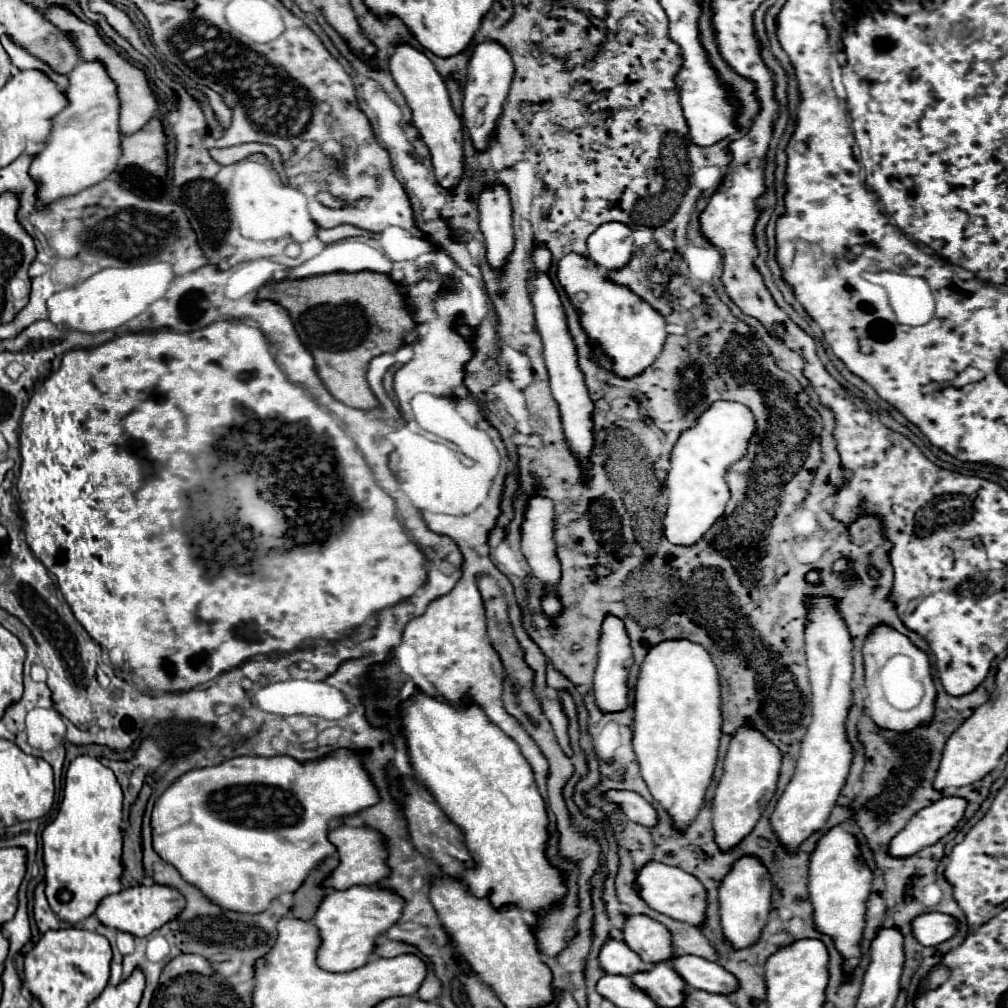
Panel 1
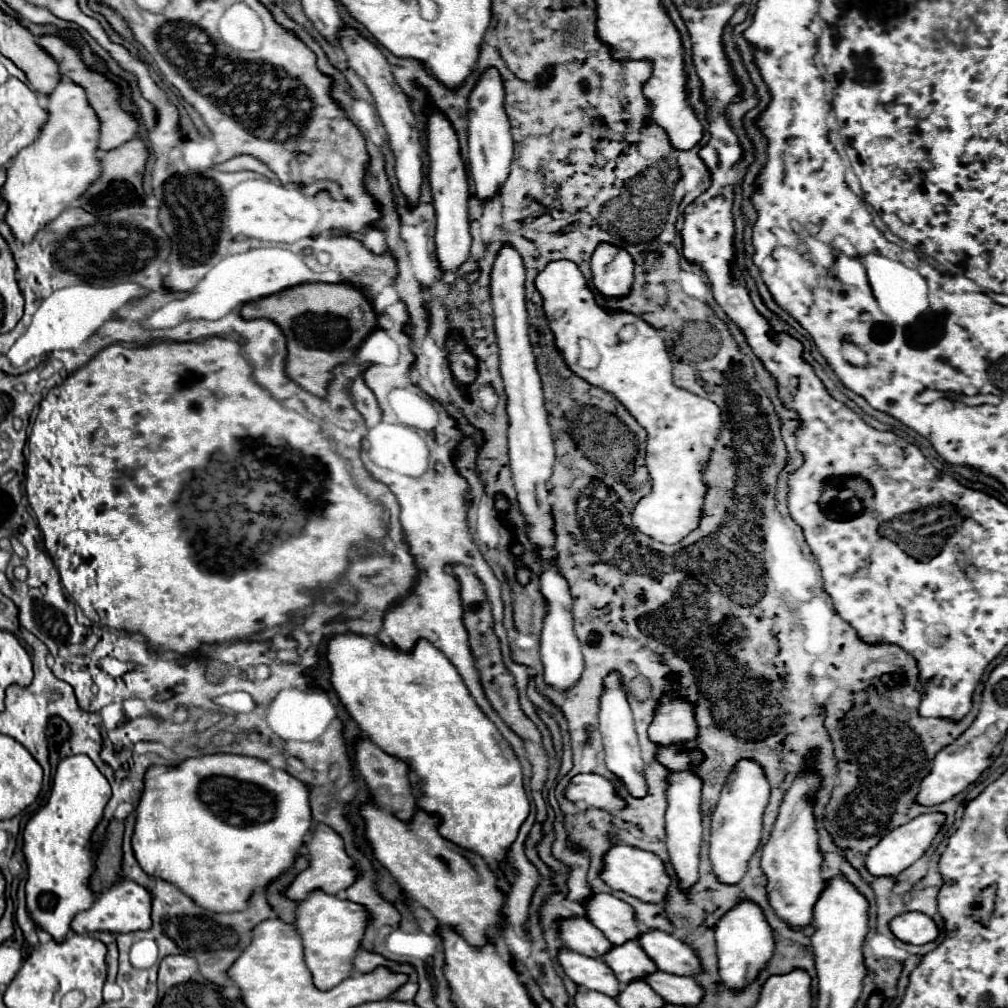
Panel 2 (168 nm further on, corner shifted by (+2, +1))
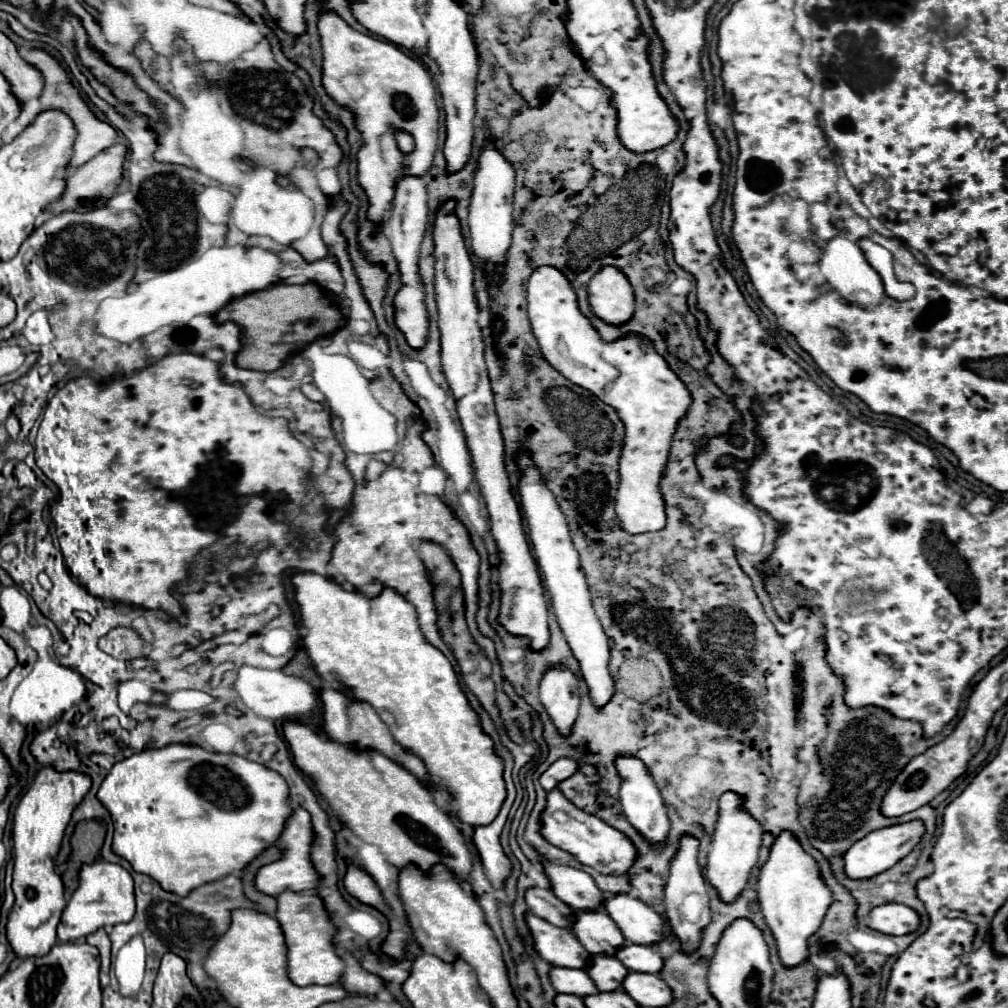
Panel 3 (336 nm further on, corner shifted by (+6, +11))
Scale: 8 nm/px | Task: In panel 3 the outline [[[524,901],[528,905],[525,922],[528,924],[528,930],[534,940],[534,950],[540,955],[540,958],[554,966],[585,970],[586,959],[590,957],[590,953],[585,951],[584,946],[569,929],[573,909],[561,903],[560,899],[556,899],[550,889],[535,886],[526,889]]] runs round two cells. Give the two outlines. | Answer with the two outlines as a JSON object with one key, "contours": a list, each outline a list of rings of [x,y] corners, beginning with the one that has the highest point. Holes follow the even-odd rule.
{"contours":[[[[535,886],[528,888],[524,893],[524,901],[528,905],[528,911],[535,916],[560,928],[569,927],[573,909],[556,899],[550,889]]],[[[526,911],[525,922],[540,958],[554,966],[585,970],[590,953],[585,951],[569,927],[554,926],[529,911]]]]}

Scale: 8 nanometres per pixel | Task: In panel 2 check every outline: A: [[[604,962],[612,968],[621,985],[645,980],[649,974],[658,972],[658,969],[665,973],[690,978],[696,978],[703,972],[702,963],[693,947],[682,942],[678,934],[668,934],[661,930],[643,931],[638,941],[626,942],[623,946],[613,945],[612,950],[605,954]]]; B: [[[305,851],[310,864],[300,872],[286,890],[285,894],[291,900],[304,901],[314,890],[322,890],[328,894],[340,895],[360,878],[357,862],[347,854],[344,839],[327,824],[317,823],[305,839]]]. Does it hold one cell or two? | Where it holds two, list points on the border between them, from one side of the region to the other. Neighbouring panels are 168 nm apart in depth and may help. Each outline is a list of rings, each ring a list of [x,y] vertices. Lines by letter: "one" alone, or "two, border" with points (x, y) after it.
A: two, border (638, 940), (643, 951), (657, 969)
B: one

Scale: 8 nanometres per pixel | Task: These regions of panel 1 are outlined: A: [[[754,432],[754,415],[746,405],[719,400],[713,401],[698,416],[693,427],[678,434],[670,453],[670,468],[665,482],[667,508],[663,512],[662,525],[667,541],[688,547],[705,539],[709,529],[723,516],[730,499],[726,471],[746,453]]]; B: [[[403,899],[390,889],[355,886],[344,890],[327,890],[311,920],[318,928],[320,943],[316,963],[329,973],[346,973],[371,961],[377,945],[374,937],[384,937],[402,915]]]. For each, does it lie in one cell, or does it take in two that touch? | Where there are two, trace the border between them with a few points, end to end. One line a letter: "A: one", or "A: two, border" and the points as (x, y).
A: one
B: one

